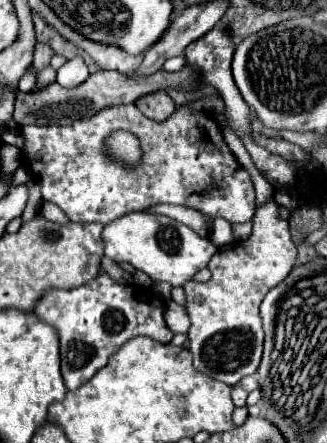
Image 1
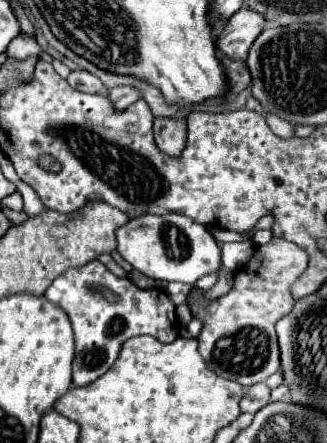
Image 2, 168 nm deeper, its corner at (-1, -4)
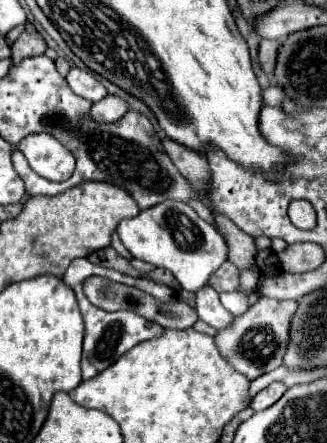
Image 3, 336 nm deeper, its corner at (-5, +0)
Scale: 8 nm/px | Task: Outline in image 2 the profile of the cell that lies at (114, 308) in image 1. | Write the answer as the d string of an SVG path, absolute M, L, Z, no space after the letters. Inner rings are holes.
M90 261L82 267L72 267L62 273L46 289L44 297L60 305L70 321L76 335L76 357L74 357L74 385L88 385L104 375L116 361L122 345L138 335L150 335L162 343L172 343L178 337L176 307L164 289L140 289L126 277L116 277L100 261ZM90 287L106 287L118 295L116 303L108 303L98 291Z

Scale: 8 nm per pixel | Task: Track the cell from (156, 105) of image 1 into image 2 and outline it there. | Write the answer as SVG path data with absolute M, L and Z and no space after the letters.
M156 119L154 121L156 145L168 157L178 157L186 145L186 121L184 119Z

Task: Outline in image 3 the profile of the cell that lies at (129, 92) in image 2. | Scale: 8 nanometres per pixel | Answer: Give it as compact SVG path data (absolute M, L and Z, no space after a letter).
M106 95L102 101L92 105L92 117L98 121L116 121L128 111L128 103L118 95Z

